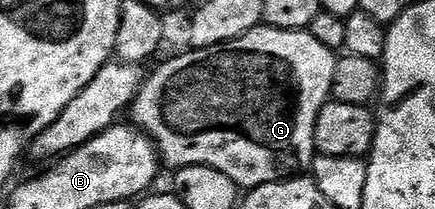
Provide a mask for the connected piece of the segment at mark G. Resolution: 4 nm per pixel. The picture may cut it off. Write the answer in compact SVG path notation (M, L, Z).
M263 23L260 24L259 28L253 29L250 33L241 35L232 41L226 41L208 49L191 49L186 52L159 66L152 77L150 74L144 80L142 95L136 97L129 110L130 124L151 135L152 141L159 146L159 156L164 166L172 165L172 170L178 171L190 165L208 165L225 175L229 175L229 179L233 179L233 183L243 191L256 189L265 183L285 181L296 175L306 174L310 170L311 164L314 163L317 156L315 148L317 115L331 97L333 75L337 71L336 50L325 47L325 43L321 43L321 39L314 37L310 31L274 29L272 25Z

